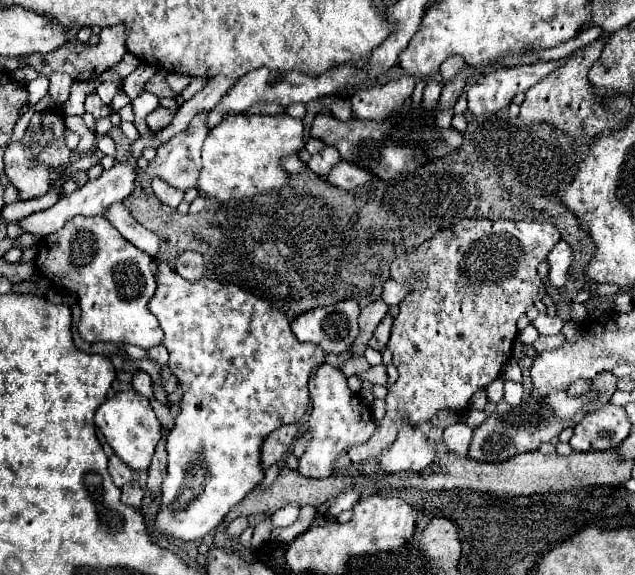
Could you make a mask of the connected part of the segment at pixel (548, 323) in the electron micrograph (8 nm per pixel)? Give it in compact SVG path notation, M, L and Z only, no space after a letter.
M539 315L535 321L533 321L533 325L537 327L537 331L541 333L541 335L557 335L557 333L561 333L561 329L563 329L563 319L561 317L549 317L549 315Z

